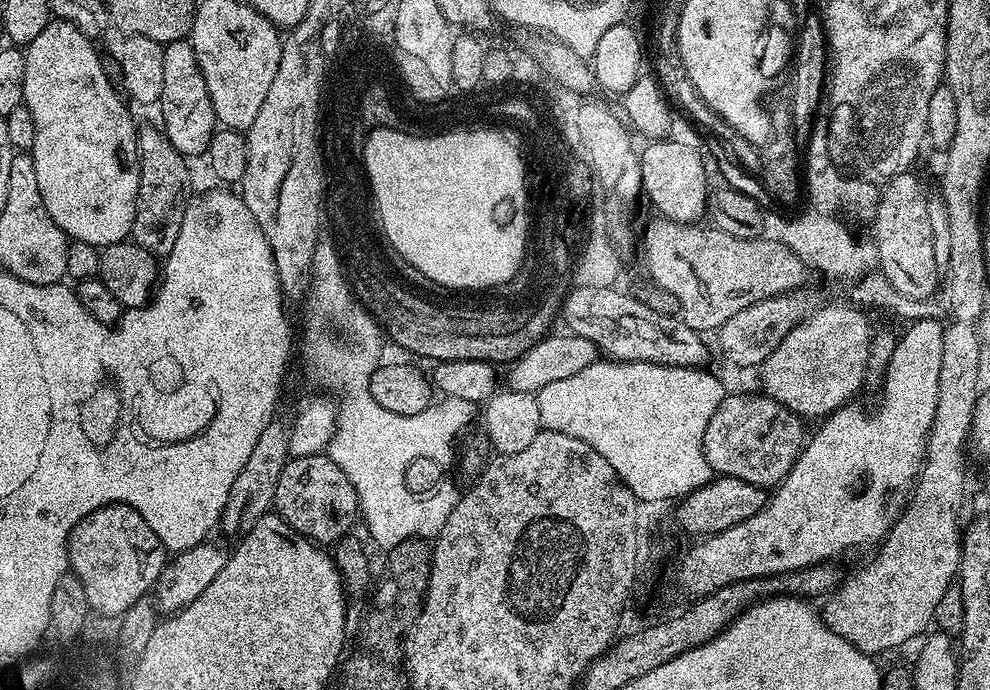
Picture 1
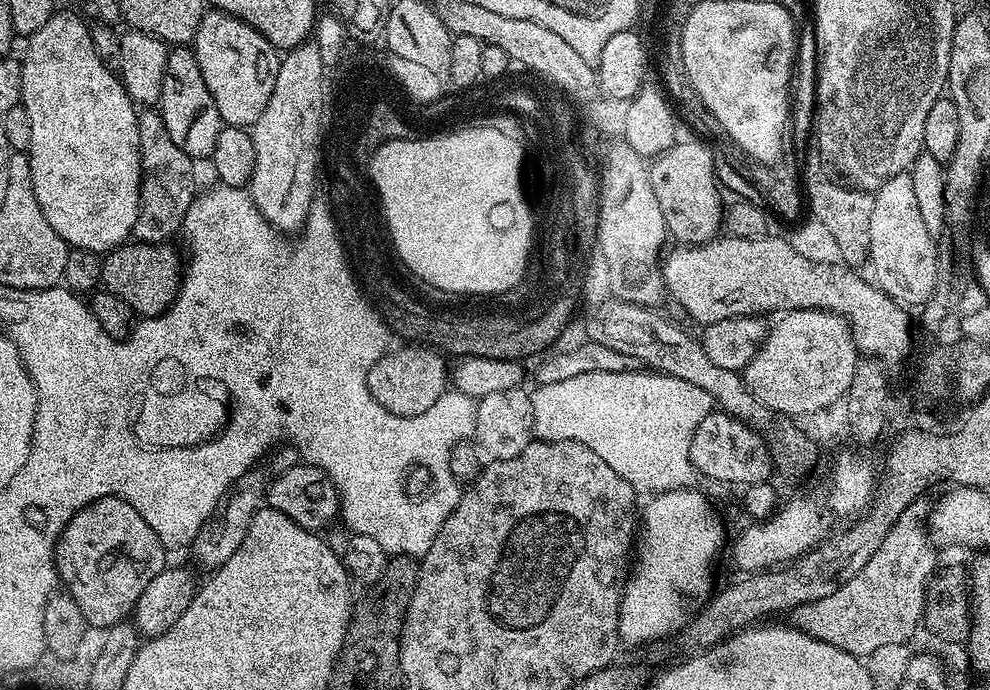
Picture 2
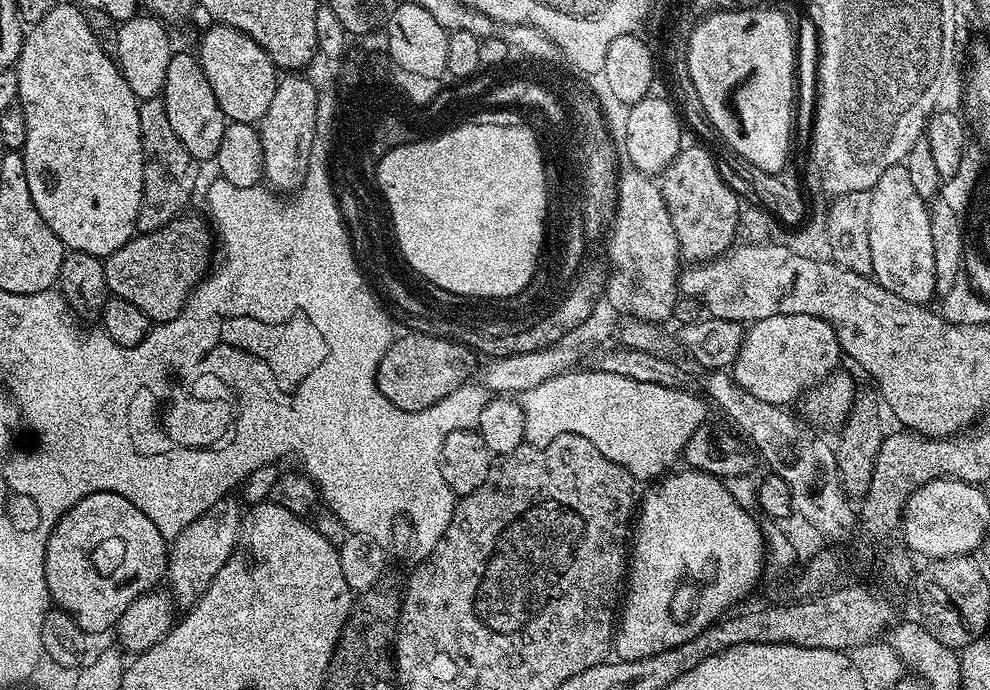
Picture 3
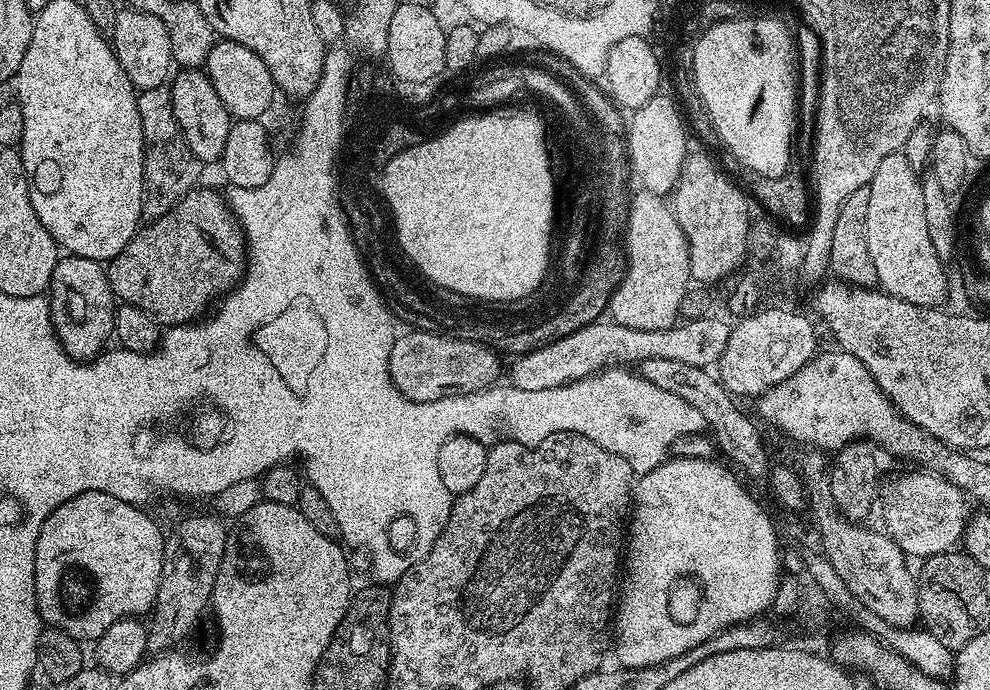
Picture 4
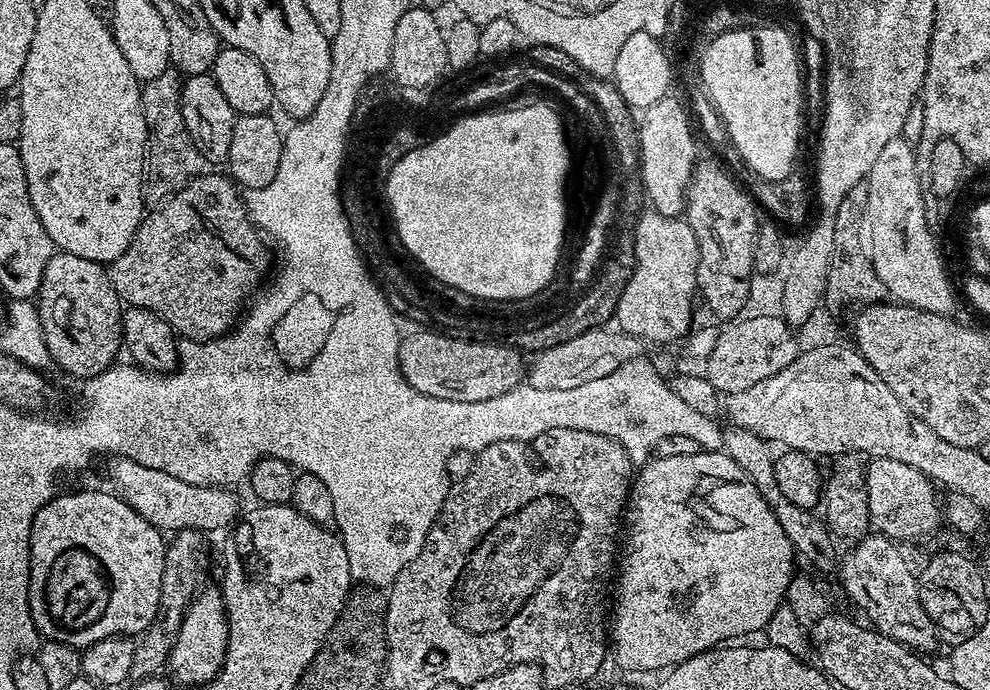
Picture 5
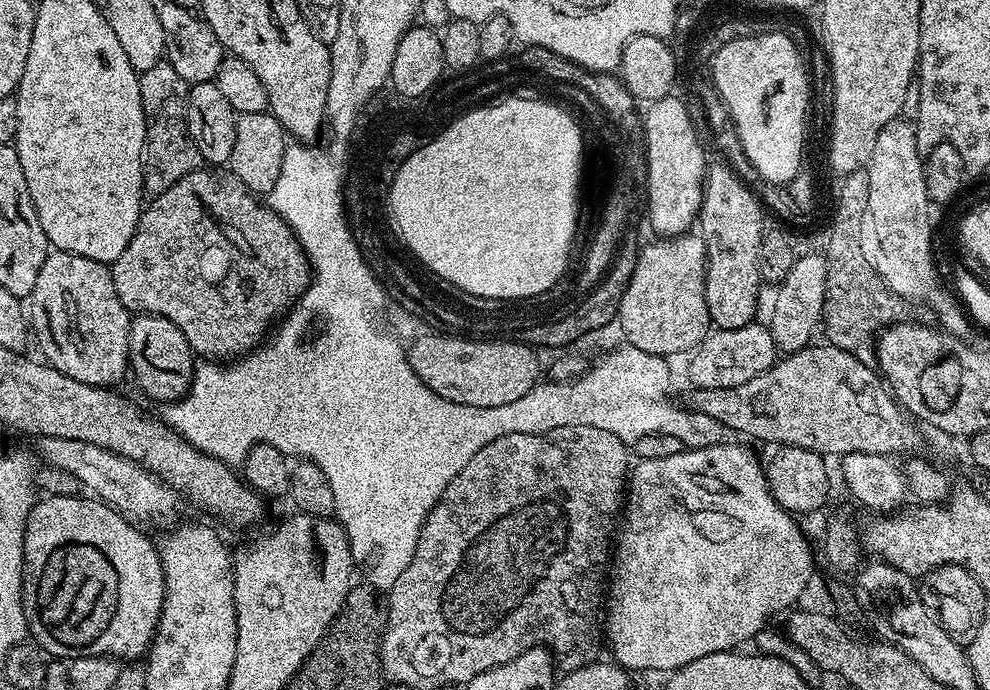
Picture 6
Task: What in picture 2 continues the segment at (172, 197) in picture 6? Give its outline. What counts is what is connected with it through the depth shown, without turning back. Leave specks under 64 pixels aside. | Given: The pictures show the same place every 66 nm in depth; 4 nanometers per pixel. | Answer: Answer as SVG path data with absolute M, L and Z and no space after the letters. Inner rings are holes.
M125 242L118 248L113 248L111 252L103 257L100 266L100 279L103 287L112 292L122 302L126 302L133 313L144 318L162 316L167 308L171 308L176 300L176 294L180 291L182 279L182 256L172 249L171 243L145 244L143 242Z

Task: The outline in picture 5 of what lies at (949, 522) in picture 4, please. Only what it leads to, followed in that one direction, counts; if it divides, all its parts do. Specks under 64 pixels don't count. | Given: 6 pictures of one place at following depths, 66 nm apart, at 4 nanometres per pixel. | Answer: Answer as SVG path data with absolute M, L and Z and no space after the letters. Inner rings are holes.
M888 458L871 459L865 471L870 522L875 531L894 542L905 542L924 538L939 526L942 506L928 476L904 462Z

